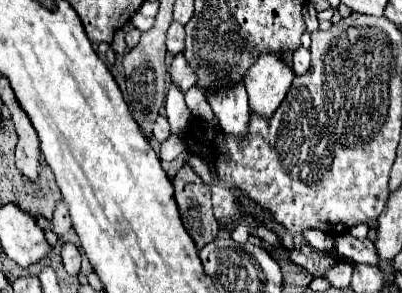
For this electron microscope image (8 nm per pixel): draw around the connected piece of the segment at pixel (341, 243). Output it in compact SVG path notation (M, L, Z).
M341 233L335 237L335 251L337 251L337 255L351 259L353 263L377 265L377 253L375 253L373 241L355 239L349 233Z

